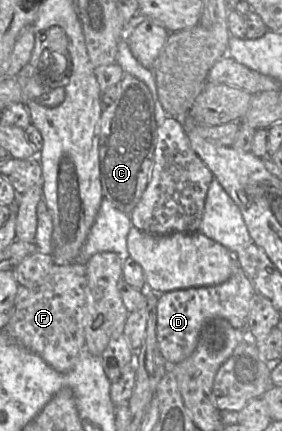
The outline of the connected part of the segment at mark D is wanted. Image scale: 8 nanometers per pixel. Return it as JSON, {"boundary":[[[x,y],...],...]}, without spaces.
{"boundary":[[[236,263],[235,272],[225,282],[204,287],[190,287],[159,294],[157,304],[157,339],[162,355],[169,364],[188,358],[196,349],[202,328],[215,318],[226,319],[234,328],[247,329],[251,301],[256,291]]]}

